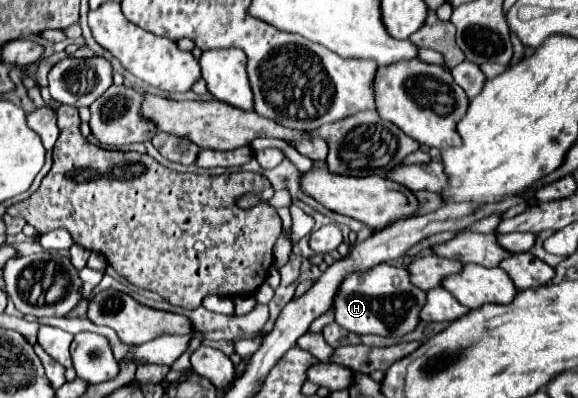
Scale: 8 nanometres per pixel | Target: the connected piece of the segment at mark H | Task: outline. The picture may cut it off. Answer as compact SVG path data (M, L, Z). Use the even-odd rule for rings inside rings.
M382 263L366 273L352 273L344 279L334 299L336 323L358 335L404 337L418 327L424 301L426 291L410 283L410 273L406 269Z

